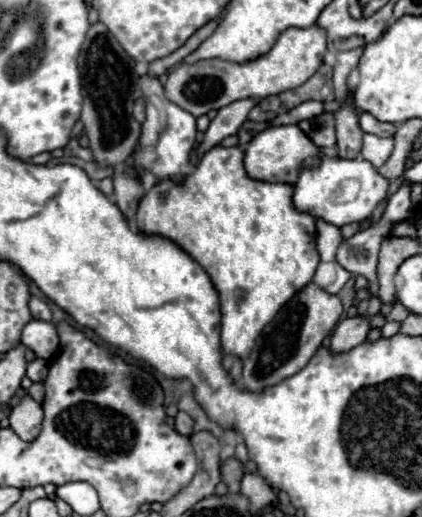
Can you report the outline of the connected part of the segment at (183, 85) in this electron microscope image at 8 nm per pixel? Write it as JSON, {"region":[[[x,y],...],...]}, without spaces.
{"region":[[[310,26],[306,30],[288,28],[278,36],[270,52],[244,64],[228,62],[222,58],[200,60],[194,64],[186,62],[178,64],[168,74],[168,80],[164,84],[164,94],[170,102],[174,102],[182,110],[198,118],[202,114],[208,114],[210,110],[220,110],[232,104],[234,100],[244,100],[244,98],[260,100],[302,86],[322,64],[324,52],[326,52],[326,32],[322,28],[318,26]]]}

